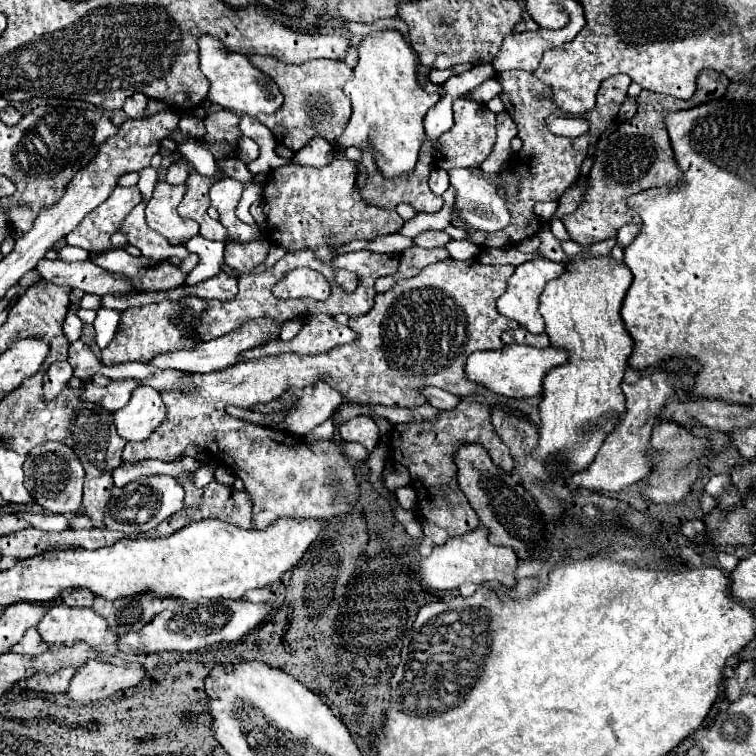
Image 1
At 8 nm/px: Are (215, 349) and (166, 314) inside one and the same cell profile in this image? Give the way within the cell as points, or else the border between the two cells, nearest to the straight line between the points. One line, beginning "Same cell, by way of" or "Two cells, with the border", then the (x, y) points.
Two cells, with the border (150, 363), (153, 359), (157, 358), (157, 355), (162, 355), (173, 351), (188, 350), (188, 348), (195, 348), (197, 347), (199, 341)

